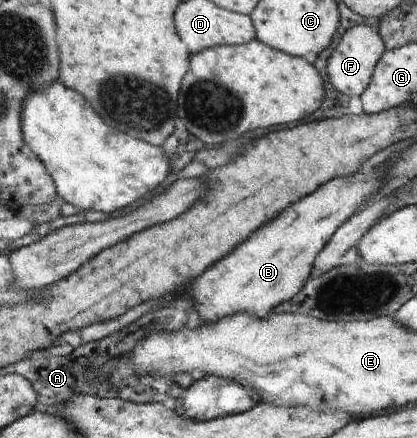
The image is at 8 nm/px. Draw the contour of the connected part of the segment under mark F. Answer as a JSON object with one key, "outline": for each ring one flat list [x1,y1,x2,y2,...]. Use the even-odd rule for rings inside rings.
{"outline":[[357,25,347,29,337,48,327,60,328,80,344,95,361,96,363,91,369,86,375,65,379,62,381,55,386,51,385,43,381,35,367,25]]}

